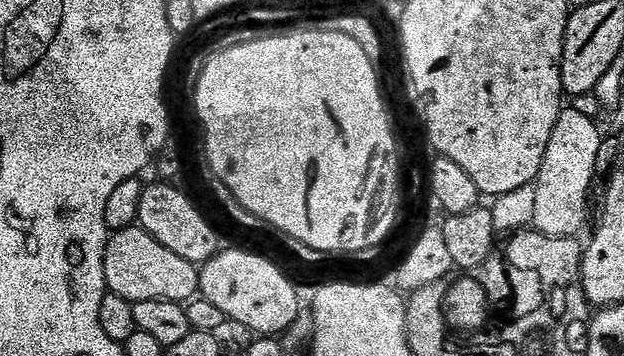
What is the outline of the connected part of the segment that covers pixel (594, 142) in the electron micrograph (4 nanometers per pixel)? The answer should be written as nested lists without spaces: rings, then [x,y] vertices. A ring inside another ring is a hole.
[[[573,107],[563,108],[558,116],[534,184],[536,206],[533,226],[537,232],[550,238],[575,238],[583,229],[588,213],[590,187],[596,179],[596,159],[604,136],[596,124],[595,118],[585,116]]]

